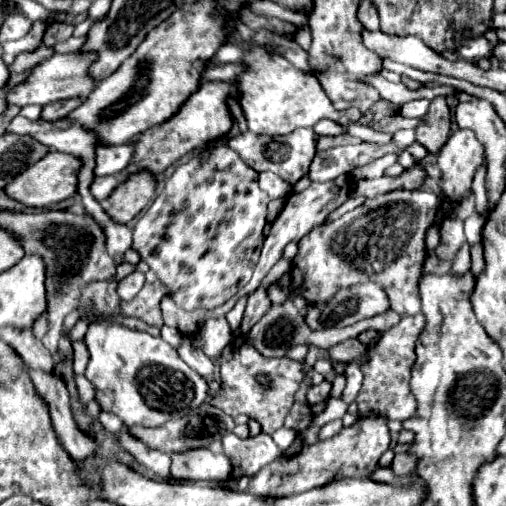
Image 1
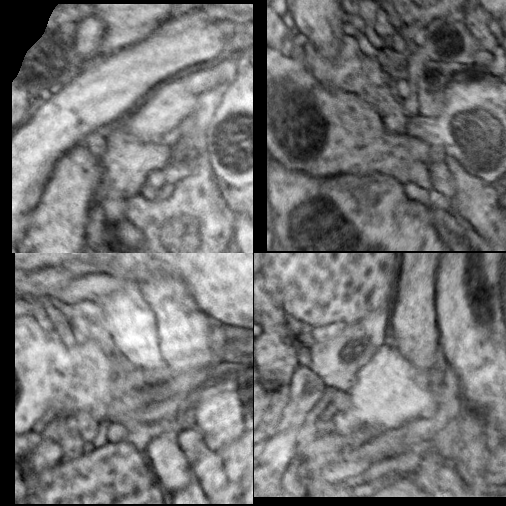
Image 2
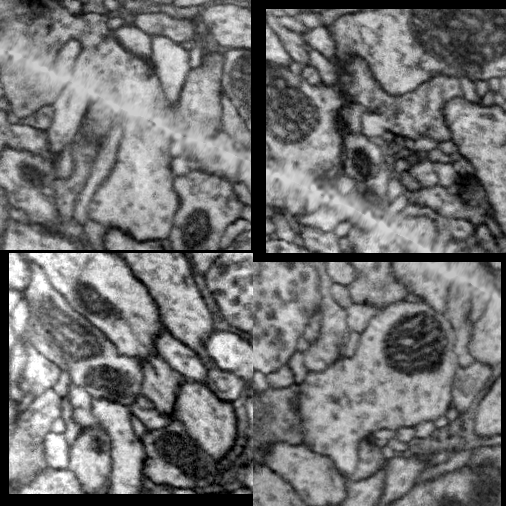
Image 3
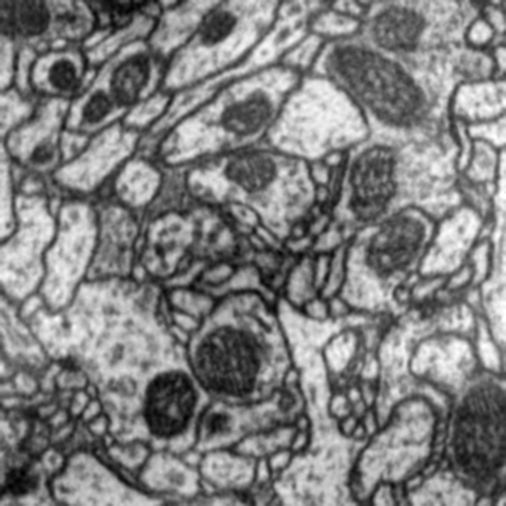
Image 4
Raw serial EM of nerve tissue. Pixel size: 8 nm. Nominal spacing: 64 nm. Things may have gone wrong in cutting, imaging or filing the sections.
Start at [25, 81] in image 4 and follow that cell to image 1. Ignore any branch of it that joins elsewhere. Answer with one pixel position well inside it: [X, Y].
[16, 25]

